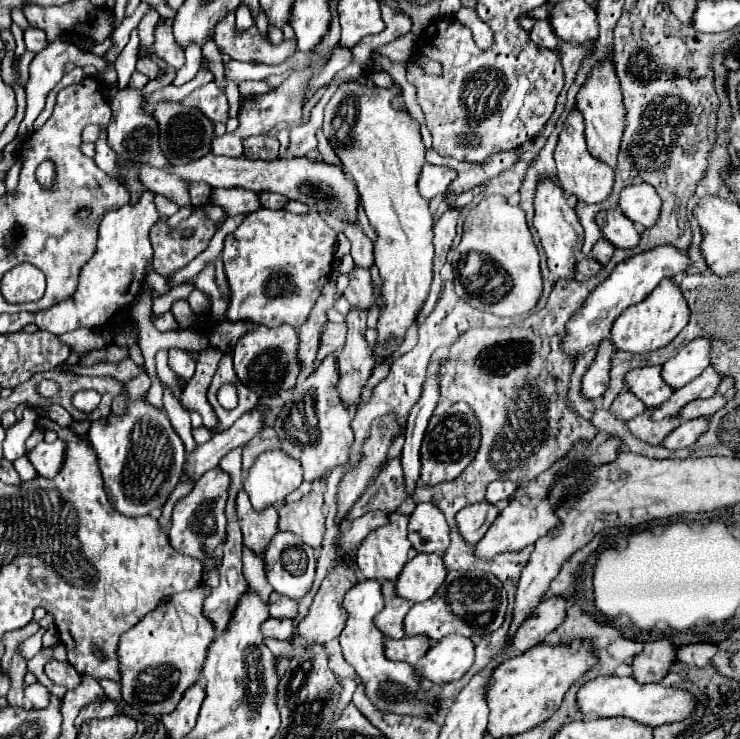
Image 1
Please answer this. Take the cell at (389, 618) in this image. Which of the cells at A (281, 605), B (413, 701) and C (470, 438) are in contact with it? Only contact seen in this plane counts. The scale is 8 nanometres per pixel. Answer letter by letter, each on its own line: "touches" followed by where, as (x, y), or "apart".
A: apart
B: touches (376, 625)
C: apart

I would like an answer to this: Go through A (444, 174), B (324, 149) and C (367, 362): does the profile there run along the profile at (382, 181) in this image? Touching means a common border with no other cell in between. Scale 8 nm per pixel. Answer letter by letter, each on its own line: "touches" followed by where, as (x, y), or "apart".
A: touches (417, 185)
B: touches (332, 147)
C: touches (373, 356)

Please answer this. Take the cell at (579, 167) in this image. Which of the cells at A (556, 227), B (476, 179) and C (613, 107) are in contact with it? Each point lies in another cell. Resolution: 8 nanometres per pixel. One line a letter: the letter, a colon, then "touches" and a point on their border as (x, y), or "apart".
A: touches (561, 187)
B: apart
C: touches (586, 141)

